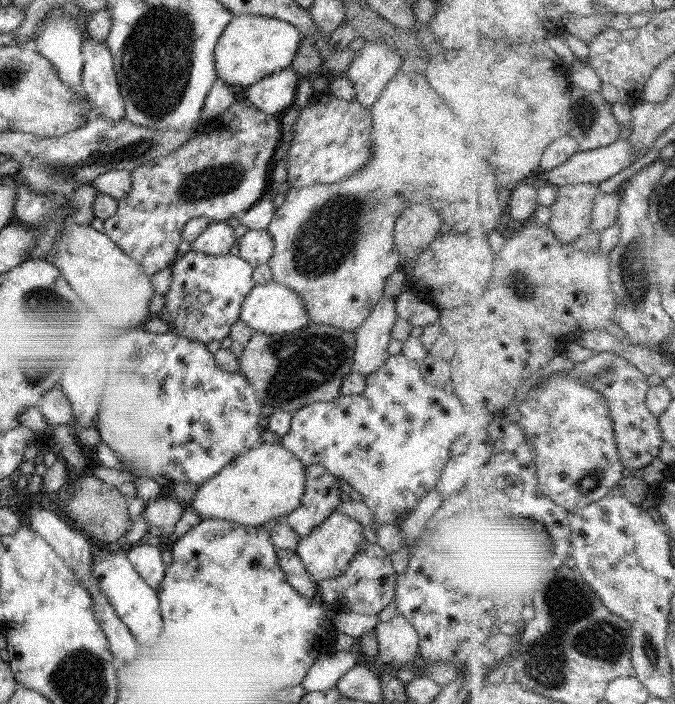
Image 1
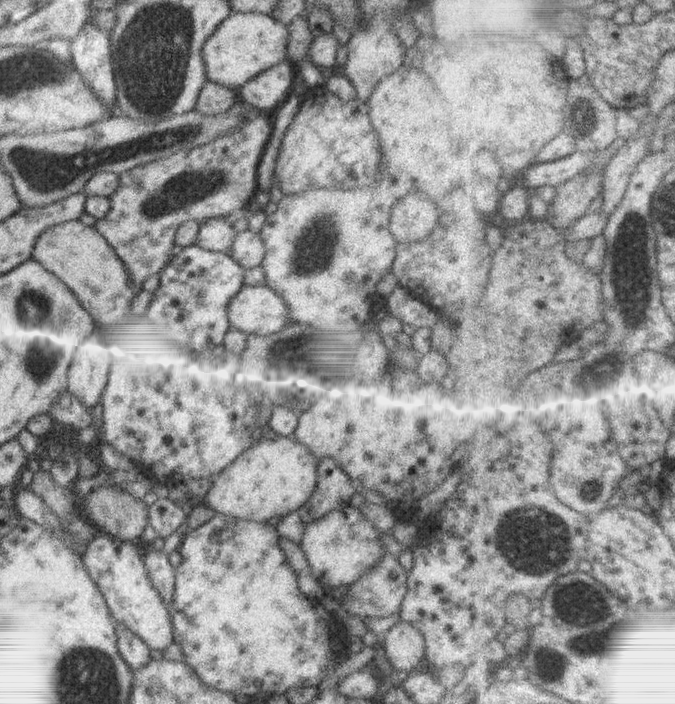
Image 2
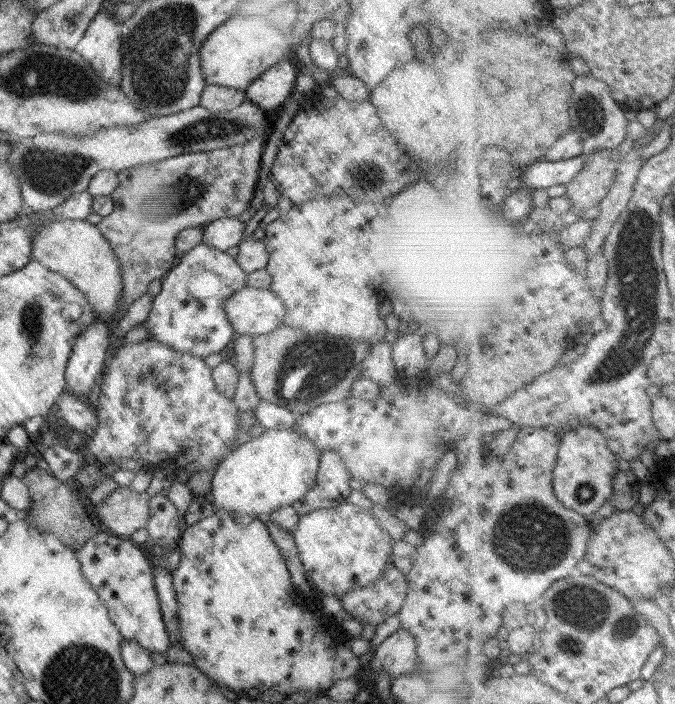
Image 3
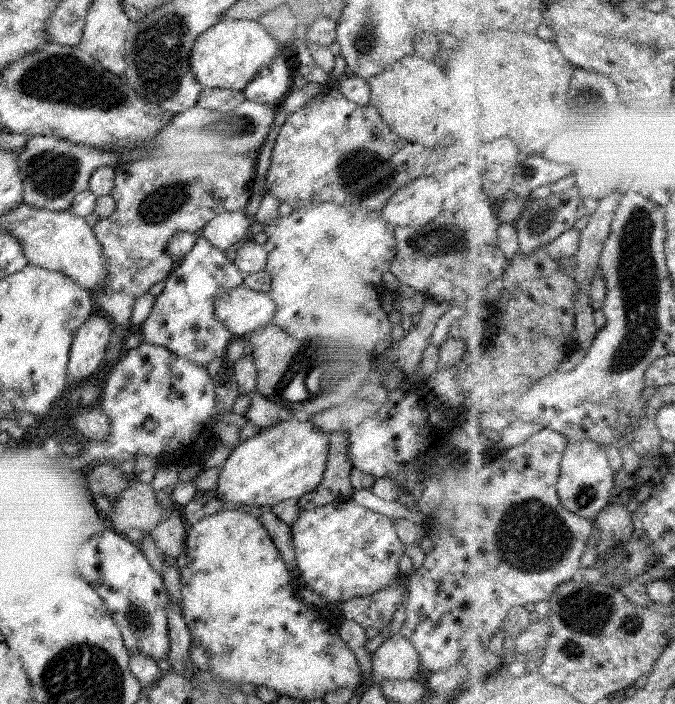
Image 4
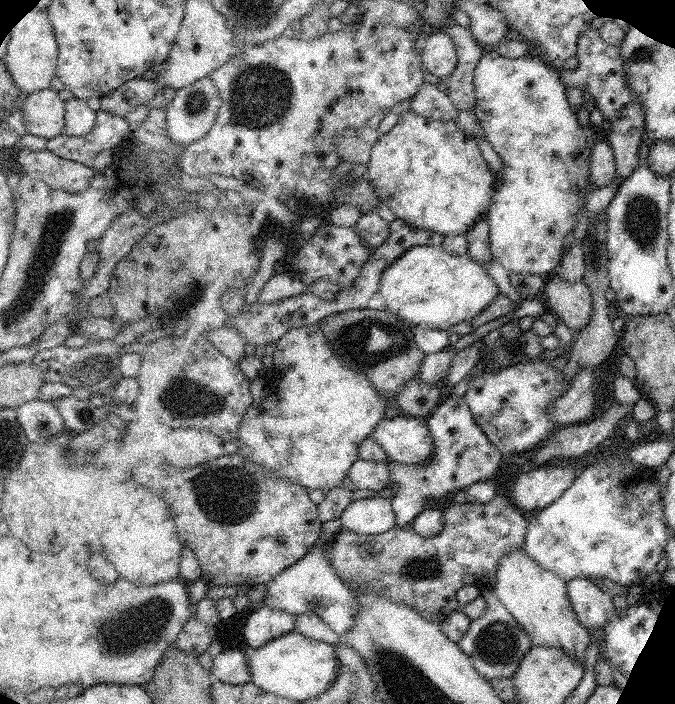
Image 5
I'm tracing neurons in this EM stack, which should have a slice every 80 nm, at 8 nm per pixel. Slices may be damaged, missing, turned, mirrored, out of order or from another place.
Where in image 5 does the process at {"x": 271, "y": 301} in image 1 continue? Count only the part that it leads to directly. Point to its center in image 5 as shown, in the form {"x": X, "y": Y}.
{"x": 407, "y": 440}

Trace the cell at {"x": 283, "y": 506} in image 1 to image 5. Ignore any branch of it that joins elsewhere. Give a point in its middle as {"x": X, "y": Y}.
{"x": 430, "y": 287}

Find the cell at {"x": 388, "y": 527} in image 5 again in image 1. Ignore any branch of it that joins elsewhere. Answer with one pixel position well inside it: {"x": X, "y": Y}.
{"x": 219, "y": 237}

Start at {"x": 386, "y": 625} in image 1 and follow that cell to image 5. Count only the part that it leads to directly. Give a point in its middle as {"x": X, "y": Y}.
{"x": 439, "y": 56}

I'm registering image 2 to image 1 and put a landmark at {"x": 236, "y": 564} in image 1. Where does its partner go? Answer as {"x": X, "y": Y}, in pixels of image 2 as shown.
{"x": 241, "y": 564}

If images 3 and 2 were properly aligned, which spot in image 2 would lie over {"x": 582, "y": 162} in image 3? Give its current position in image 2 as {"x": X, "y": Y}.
{"x": 577, "y": 162}

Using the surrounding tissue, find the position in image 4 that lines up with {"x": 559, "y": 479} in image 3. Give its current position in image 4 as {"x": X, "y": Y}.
{"x": 559, "y": 479}

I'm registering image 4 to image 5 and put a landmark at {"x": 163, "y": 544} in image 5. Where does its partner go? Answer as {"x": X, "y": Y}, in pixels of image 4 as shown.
{"x": 394, "y": 99}

